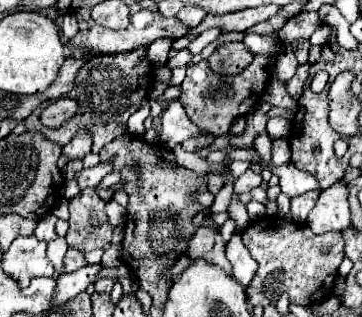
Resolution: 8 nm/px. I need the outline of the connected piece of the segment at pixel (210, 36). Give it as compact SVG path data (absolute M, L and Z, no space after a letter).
M214 27L214 29L206 29L204 33L200 33L200 35L198 35L190 45L188 45L190 53L192 53L192 55L198 55L206 45L210 45L212 41L216 41L216 39L220 37L222 31L224 31L222 27Z

